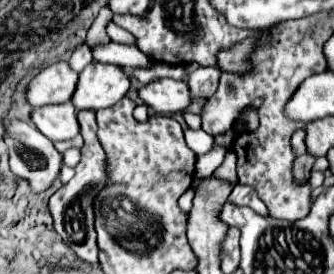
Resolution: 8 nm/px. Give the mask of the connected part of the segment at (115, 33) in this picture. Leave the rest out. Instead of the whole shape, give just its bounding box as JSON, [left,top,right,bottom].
[107,23,135,45]

